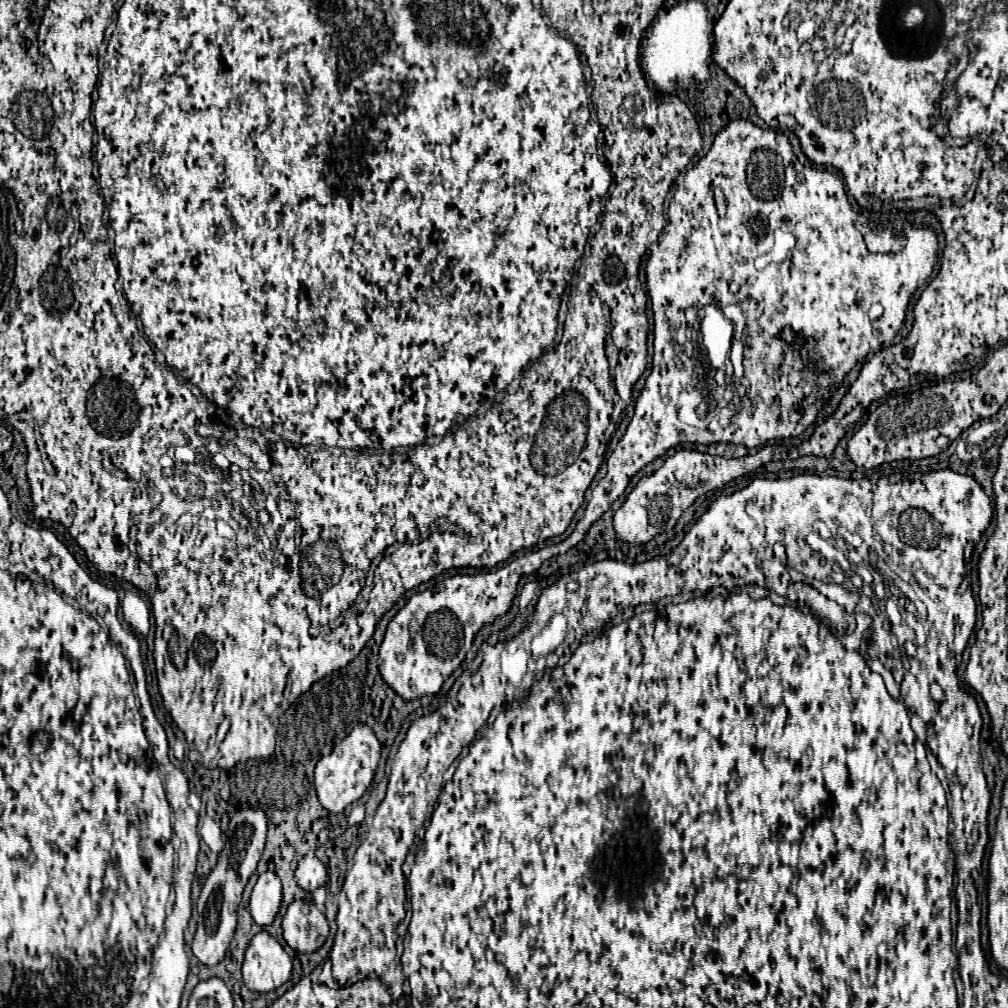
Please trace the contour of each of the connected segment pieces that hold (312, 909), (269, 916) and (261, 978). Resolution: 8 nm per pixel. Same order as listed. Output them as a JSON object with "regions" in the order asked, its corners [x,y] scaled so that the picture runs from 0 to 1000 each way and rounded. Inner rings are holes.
{"regions":[[[[311,895],[287,897],[281,909],[281,931],[293,944],[311,944],[320,938],[324,929],[324,911]]],[[[261,865],[249,885],[247,905],[257,919],[265,919],[273,913],[279,899],[279,873],[273,865]]],[[[259,923],[249,931],[243,942],[239,964],[247,982],[267,984],[287,972],[289,948],[267,925]]]]}

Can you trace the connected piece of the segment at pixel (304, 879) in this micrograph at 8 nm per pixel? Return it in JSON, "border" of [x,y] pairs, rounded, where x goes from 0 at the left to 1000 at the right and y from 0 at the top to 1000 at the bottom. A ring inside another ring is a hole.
{"border":[[[307,845],[305,849],[301,849],[295,857],[293,863],[293,875],[301,881],[301,883],[313,883],[314,879],[320,879],[324,875],[324,863],[322,859],[314,853],[314,849],[311,845]]]}

